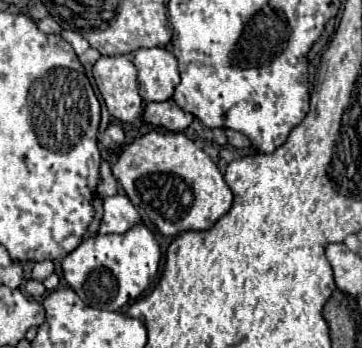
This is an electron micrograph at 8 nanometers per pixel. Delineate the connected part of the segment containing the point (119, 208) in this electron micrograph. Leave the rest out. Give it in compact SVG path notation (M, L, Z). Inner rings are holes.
M118 193L104 199L104 217L98 233L124 233L136 221L140 221L140 213L126 195Z

